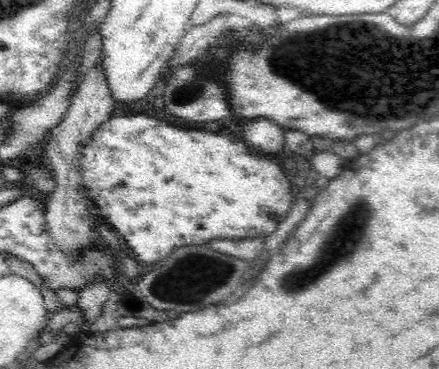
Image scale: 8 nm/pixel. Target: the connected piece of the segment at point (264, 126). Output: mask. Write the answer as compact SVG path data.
M262 118L250 119L243 122L244 142L248 145L262 150L266 156L270 154L280 154L285 146L285 130L270 122L270 120L262 120Z

